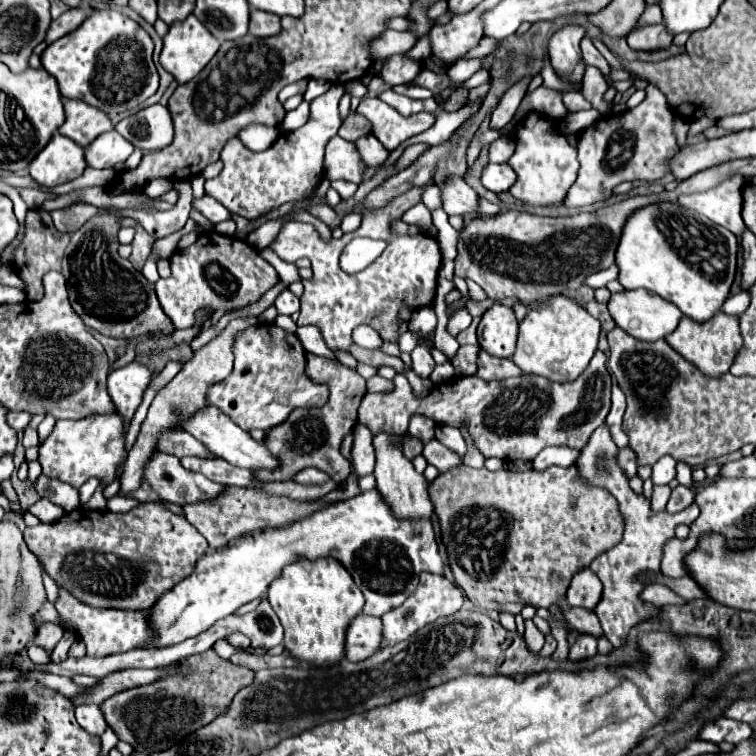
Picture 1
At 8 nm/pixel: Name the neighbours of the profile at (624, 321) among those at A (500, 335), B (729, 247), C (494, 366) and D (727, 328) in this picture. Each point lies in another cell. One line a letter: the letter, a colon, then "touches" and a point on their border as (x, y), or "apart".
A: apart
B: touches (660, 295)
C: apart
D: touches (675, 327)

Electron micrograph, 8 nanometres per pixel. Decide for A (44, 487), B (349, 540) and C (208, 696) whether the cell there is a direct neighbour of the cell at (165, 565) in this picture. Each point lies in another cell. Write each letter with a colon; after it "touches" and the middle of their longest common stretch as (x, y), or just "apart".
A: touches (73, 509)
B: touches (180, 580)
C: apart

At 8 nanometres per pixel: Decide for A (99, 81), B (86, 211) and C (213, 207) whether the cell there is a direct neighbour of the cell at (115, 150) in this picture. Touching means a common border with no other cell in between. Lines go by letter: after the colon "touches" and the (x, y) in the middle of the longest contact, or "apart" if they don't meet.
A: apart
B: apart
C: apart

